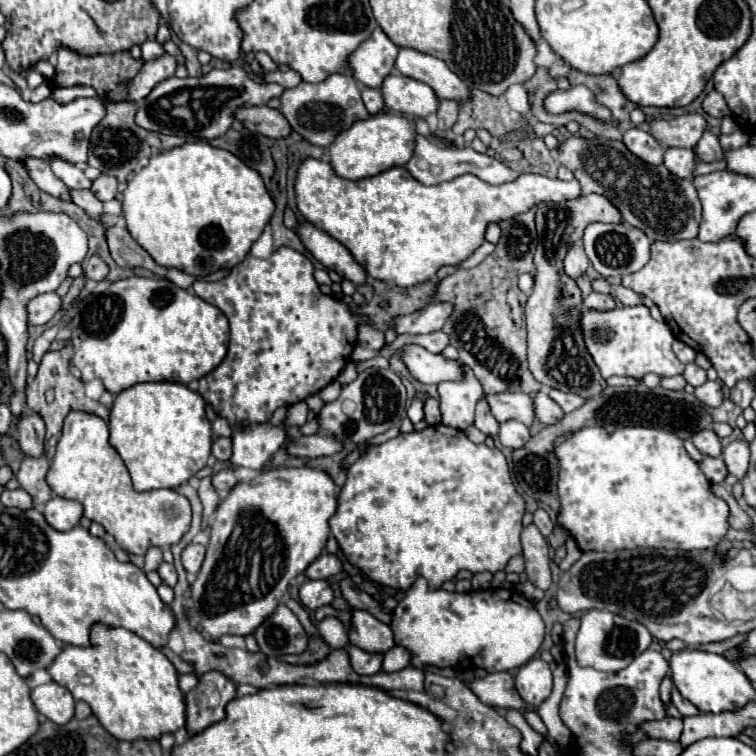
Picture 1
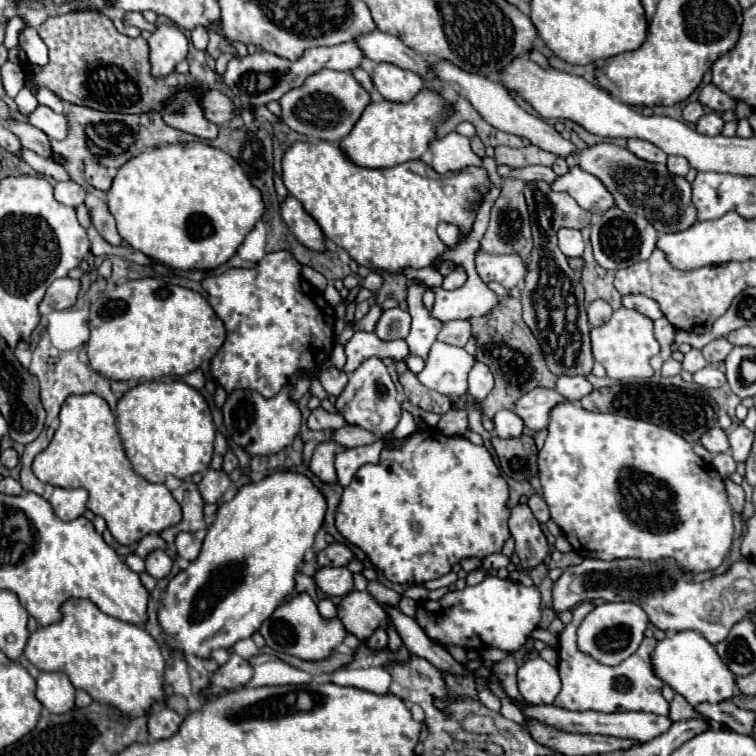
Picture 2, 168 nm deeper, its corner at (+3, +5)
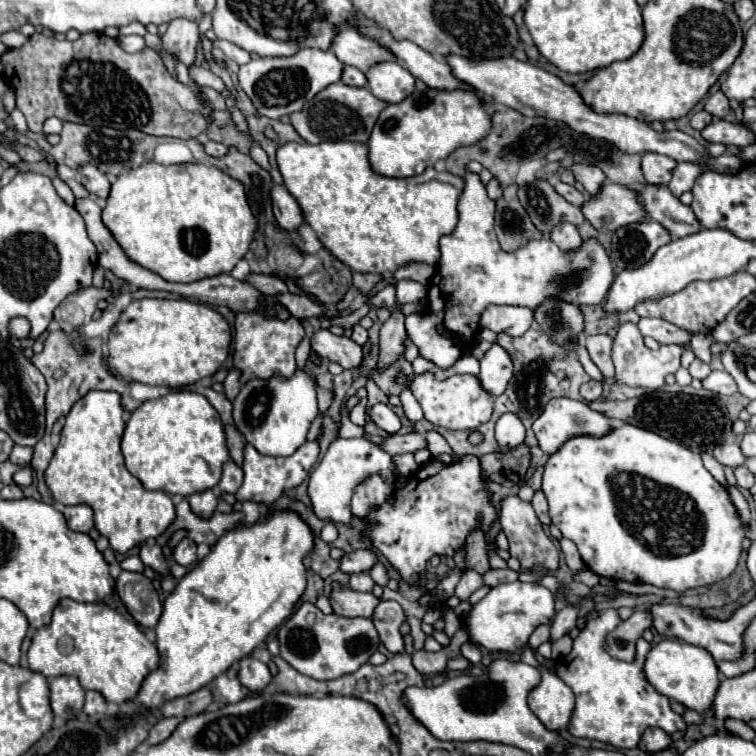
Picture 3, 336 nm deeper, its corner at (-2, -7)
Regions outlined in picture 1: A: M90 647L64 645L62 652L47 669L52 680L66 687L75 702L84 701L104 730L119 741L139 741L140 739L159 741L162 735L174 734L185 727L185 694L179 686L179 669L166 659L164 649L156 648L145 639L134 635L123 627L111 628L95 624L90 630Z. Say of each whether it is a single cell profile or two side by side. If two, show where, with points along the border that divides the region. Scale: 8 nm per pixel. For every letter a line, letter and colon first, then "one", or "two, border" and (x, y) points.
A: one

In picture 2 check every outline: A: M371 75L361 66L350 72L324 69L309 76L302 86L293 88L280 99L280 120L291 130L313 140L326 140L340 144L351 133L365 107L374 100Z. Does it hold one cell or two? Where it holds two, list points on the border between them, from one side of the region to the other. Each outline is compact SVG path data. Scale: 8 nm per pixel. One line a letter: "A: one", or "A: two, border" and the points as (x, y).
A: two, border (351, 71), (350, 73), (372, 93)

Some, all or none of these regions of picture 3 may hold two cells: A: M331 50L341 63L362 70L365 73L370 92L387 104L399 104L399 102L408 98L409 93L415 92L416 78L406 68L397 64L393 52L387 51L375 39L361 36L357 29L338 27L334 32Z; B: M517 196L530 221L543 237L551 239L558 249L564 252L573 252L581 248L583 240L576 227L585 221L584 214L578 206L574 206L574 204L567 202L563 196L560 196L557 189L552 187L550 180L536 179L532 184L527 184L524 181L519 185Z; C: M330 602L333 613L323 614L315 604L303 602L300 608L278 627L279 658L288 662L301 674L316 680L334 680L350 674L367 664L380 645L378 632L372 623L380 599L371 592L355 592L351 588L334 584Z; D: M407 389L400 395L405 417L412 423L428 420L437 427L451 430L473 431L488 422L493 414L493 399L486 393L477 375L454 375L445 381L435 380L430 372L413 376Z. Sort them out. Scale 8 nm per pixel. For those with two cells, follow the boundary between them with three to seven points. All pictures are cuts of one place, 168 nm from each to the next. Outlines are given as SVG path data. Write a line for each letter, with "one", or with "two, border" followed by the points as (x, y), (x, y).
A: two, border (396, 62), (382, 61), (372, 65), (364, 72)
B: two, border (576, 226), (569, 221), (561, 221), (550, 232), (549, 238)
C: two, border (332, 613), (351, 618), (368, 617), (371, 620)
D: two, border (407, 389), (421, 408), (423, 418)

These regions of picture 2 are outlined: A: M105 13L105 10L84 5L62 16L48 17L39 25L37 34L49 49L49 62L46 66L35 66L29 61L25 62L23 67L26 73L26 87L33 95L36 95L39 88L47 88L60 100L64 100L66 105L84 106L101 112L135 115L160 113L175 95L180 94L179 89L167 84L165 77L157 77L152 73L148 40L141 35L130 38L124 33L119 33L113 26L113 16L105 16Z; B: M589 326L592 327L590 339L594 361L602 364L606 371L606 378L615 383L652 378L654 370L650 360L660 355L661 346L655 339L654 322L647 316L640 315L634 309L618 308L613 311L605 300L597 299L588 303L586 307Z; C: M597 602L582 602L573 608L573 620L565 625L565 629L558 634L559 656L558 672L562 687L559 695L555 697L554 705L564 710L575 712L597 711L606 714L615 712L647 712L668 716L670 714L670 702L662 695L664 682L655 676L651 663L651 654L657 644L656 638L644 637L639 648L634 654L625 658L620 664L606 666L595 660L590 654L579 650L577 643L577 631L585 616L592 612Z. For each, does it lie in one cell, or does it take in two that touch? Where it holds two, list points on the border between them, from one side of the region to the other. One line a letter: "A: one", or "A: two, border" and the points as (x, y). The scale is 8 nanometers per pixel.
A: one
B: two, border (613, 311), (609, 319), (592, 328)
C: one

